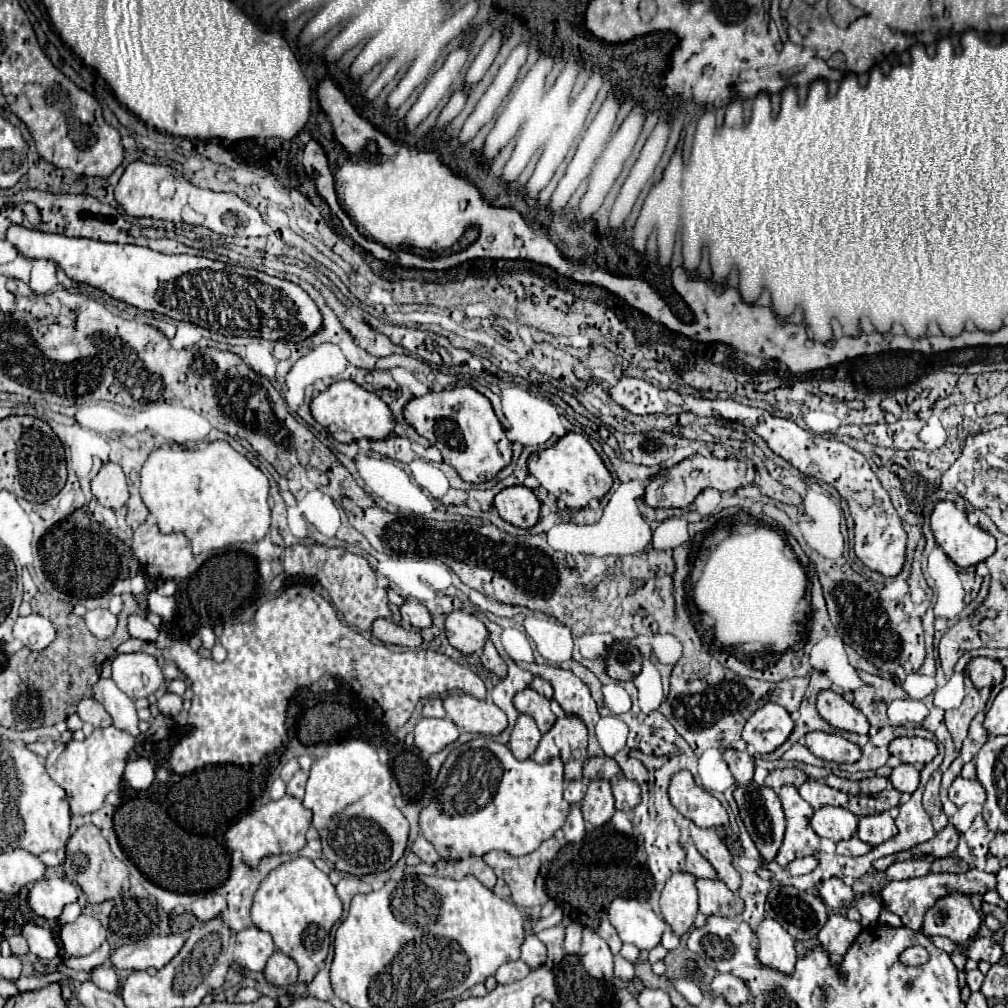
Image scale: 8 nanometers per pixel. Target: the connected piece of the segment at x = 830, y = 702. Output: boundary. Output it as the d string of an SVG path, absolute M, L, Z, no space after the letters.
M821 691L819 693L817 711L835 729L861 733L861 735L867 735L867 731L869 731L867 717L833 691Z

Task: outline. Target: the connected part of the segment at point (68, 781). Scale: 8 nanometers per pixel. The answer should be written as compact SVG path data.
M113 725L105 729L93 729L89 737L83 741L71 739L65 745L57 745L49 755L47 755L47 773L49 777L61 785L69 797L71 803L71 813L73 815L85 815L93 813L103 805L103 799L107 793L117 791L121 783L121 769L107 769L107 751L109 751L109 761L111 761L111 751L113 751Z

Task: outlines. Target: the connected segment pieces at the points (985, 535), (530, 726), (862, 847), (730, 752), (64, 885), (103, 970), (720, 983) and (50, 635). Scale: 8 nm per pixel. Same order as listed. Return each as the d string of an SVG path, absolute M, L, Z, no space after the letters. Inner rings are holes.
M947 499L945 501L939 501L935 505L935 509L931 513L931 531L935 535L937 545L947 553L947 557L955 565L959 565L963 569L973 567L973 565L989 559L995 553L995 549L997 549L995 537L989 531L981 529L979 525L971 525L967 521L967 513L963 509L959 509L953 501L947 501Z
M519 715L517 723L511 731L511 739L509 739L509 749L513 751L513 755L517 759L529 759L535 753L535 747L541 739L541 733L535 725L535 721L529 715Z
M851 837L847 841L837 843L837 853L839 855L851 855L851 857L859 857L873 851L873 847L869 843L863 843L859 837Z
M727 749L723 753L737 785L747 785L753 781L753 771L755 771L755 763L753 759L749 757L749 753L745 751L735 751L735 749Z
M53 877L53 879L41 879L41 881L35 881L33 887L29 889L29 907L45 917L45 919L57 919L61 915L61 909L67 905L67 903L73 903L77 901L77 885L67 881L67 879L59 879L59 877Z
M95 967L93 971L91 971L91 981L99 987L99 989L103 989L103 991L109 991L109 993L117 993L117 991L121 991L121 985L119 985L119 981L117 981L117 975L115 975L115 969L111 969L111 967Z
M717 973L711 983L711 993L719 993L727 999L731 1005L747 1003L749 999L749 987L739 977L733 977L733 973Z
M27 615L17 617L13 625L13 637L19 639L25 647L33 651L41 651L51 645L55 639L55 627L53 623L43 615Z

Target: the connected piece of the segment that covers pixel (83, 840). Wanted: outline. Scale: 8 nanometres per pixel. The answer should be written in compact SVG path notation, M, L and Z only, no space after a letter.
M83 825L79 827L69 843L67 843L67 859L65 859L65 875L75 881L91 903L103 903L107 899L117 899L129 889L129 869L123 861L119 861L109 849L107 839L101 835L99 827Z

